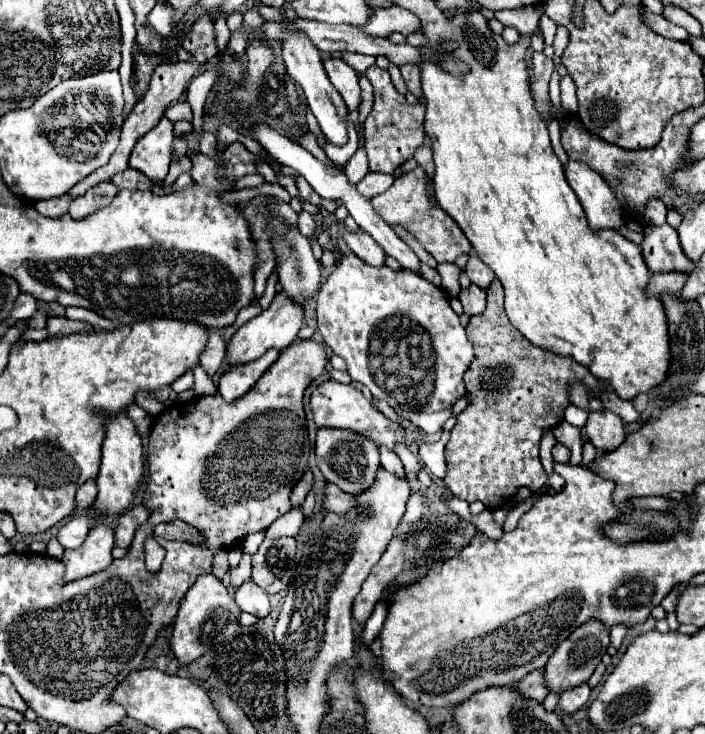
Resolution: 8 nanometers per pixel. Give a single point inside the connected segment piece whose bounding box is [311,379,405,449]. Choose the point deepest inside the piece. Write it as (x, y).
(333, 404)

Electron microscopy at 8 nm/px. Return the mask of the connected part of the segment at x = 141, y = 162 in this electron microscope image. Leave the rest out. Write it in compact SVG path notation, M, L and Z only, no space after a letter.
M163 117L149 133L145 133L133 147L129 167L141 171L149 179L163 181L169 173L173 157L173 123Z

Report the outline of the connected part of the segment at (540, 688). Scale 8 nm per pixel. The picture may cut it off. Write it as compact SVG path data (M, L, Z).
M533 671L529 673L525 679L519 681L519 693L529 697L529 699L537 699L539 703L549 695L549 687L545 687L545 671Z

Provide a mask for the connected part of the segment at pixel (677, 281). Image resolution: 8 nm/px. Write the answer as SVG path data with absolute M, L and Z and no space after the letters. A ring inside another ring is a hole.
M669 271L669 273L657 273L657 275L651 275L647 293L649 293L649 295L661 295L663 291L679 293L681 287L685 285L687 277L689 277L687 273L679 273L679 271Z

